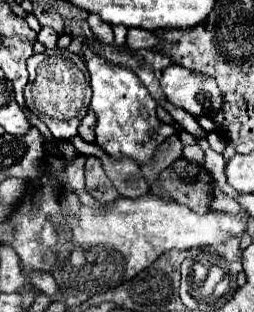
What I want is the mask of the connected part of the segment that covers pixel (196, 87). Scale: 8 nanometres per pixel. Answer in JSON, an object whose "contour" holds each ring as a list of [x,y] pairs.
{"contour":[[[168,66],[162,72],[160,86],[174,106],[184,108],[192,116],[208,116],[222,108],[224,96],[218,90],[210,94],[210,78],[184,66]]]}

